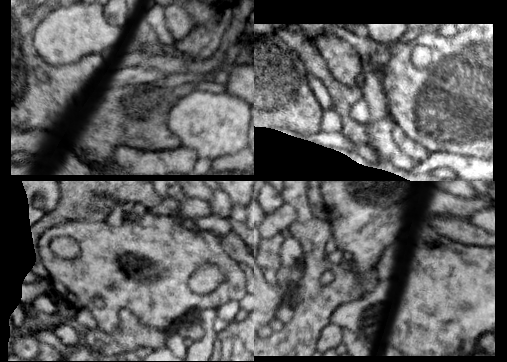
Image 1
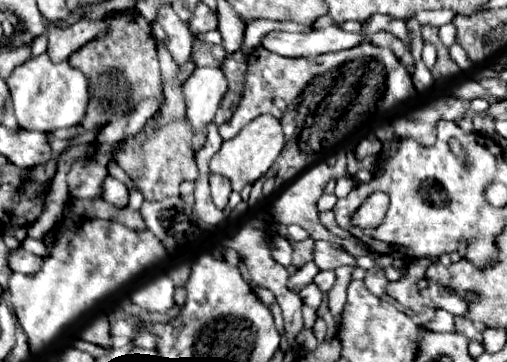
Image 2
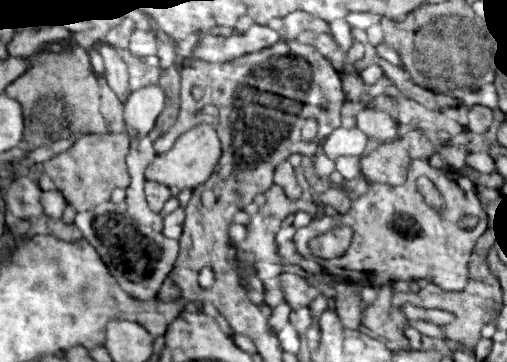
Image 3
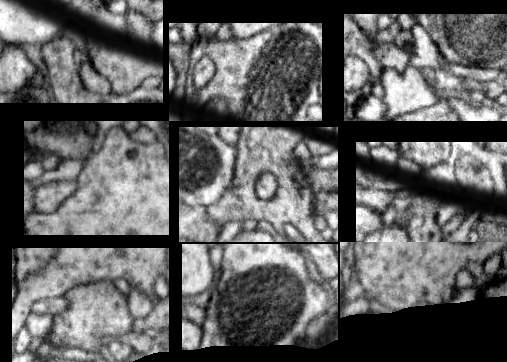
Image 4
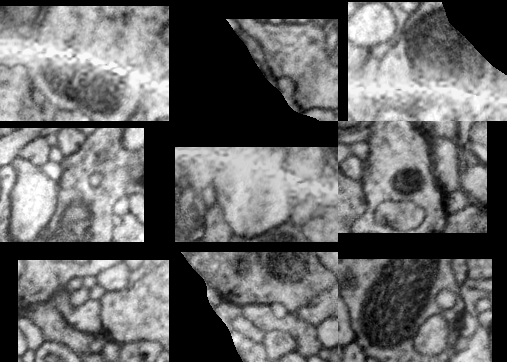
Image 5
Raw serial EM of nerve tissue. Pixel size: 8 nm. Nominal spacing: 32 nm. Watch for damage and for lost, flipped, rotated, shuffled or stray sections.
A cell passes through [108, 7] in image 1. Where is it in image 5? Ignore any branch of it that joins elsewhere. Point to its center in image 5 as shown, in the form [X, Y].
[38, 151]

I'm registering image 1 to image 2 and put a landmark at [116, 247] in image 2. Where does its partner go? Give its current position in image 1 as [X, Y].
[415, 330]

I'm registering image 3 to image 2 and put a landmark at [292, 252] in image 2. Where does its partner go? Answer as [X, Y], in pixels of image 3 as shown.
[262, 291]

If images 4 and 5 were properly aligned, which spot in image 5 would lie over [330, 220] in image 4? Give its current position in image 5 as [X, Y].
[78, 294]

